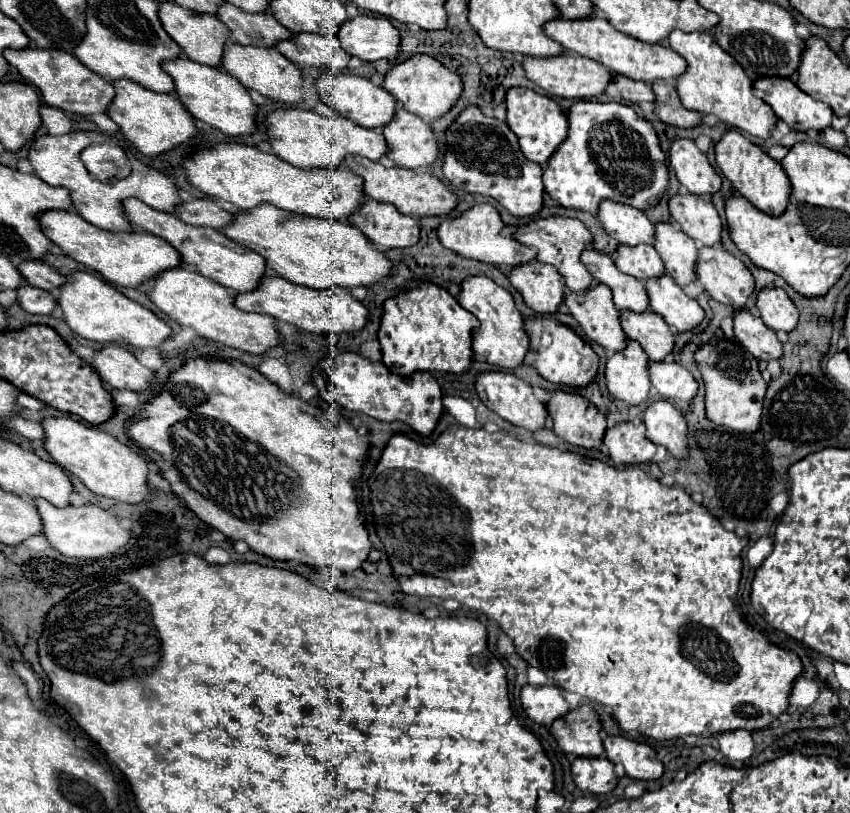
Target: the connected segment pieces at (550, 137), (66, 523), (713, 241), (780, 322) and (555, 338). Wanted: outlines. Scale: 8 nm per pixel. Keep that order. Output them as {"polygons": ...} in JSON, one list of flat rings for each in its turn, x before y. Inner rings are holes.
{"polygons":[[[513,87,507,91,507,125,519,137,523,155,539,165,545,165,557,151,559,143,563,143,563,139,567,137,567,115,561,105,525,87]],[[37,499,35,503,43,519,43,535,53,545,53,549,63,553,65,557,77,557,77,559,79,557,85,557,85,559,113,557,131,539,131,531,123,529,119,519,107,509,101,509,95,505,83,505,83,507,71,505,71,507,59,509,43,499]],[[675,195,669,201,671,217,681,225,681,229,701,245,713,247,721,243,721,217,715,205,697,195]],[[763,289,757,295,757,309,763,323,773,331,791,333,799,321,799,311,783,289]],[[529,317,525,321,525,329,531,337,531,353,527,355,527,363,531,363,543,379,579,389,595,381,599,371,599,357,593,351,593,347,587,341,583,341,573,329,549,317]]]}

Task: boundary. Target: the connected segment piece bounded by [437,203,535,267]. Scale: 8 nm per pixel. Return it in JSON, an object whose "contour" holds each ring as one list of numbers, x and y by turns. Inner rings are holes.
{"contour":[[483,203,483,205,475,205,473,209,465,211,457,219,445,219,439,225,437,233,439,233,439,241,447,249,453,249,457,255,467,257,467,259,475,259,475,261,489,263,489,265,505,265,505,267,517,267,517,265,531,263,535,259,535,249,521,245,511,235,503,237,503,227,505,227,505,223,503,223,499,211,495,207]]}

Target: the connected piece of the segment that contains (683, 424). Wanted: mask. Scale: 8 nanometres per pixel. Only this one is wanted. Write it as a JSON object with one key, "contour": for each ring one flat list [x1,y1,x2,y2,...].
{"contour":[[669,401,651,403,643,415,643,423,647,427,647,437,655,445,663,445,677,459,687,459,687,421]]}

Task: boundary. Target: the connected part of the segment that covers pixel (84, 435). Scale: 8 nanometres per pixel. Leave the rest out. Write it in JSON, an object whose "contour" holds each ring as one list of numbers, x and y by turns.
{"contour":[[49,417,43,421,43,429,47,435,45,449,55,459,55,463,77,475,79,481,87,485,93,493,123,503,141,503,149,497,147,461,127,445,119,443,115,437,95,427,83,425,81,421,75,421,71,417]]}

